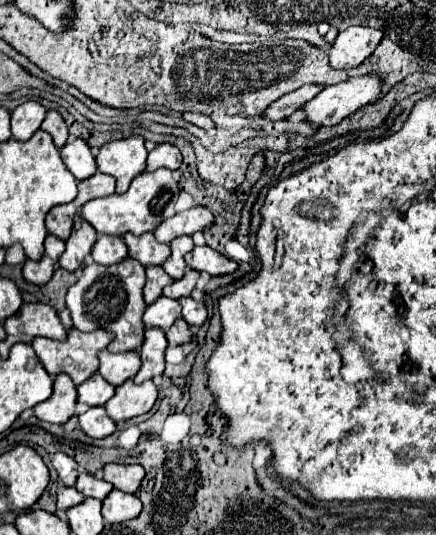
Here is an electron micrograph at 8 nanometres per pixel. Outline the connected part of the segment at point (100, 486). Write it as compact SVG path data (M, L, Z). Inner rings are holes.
M81 471L79 473L79 479L77 479L77 485L75 485L85 497L95 497L95 499L105 499L109 495L109 491L113 489L111 483L87 473L87 471Z

